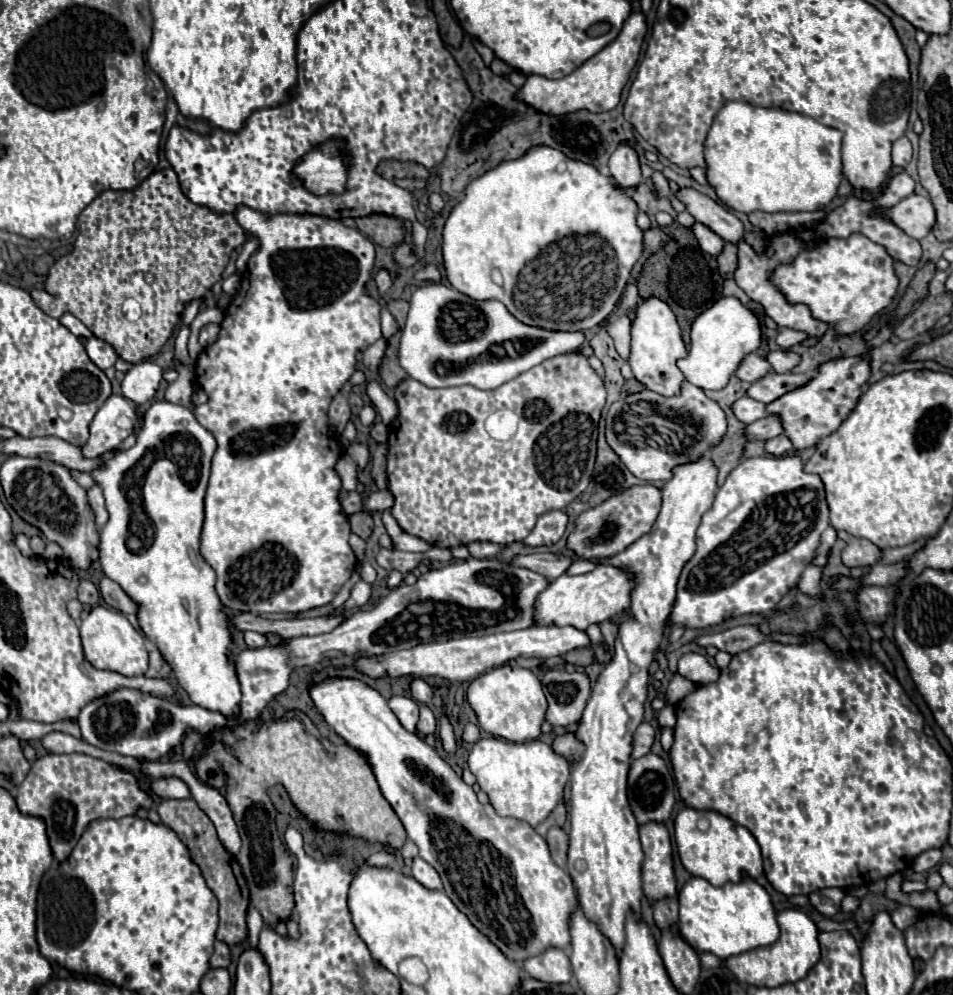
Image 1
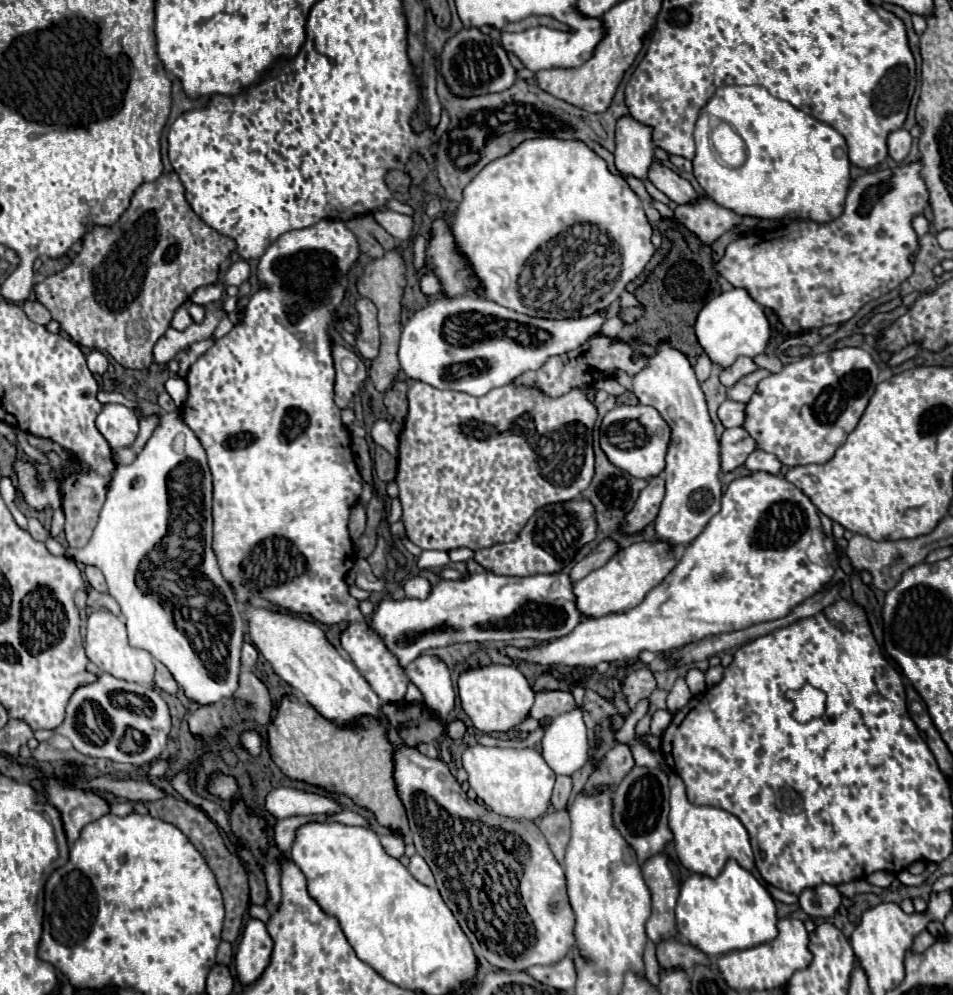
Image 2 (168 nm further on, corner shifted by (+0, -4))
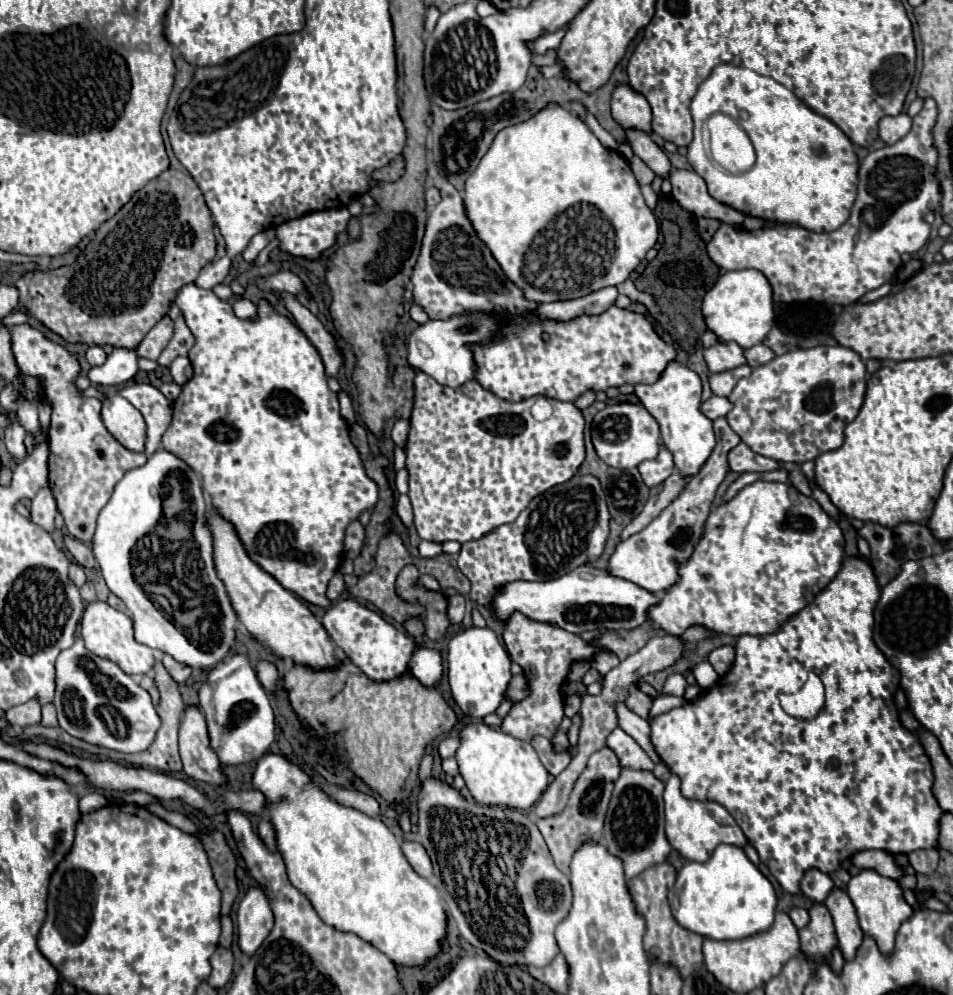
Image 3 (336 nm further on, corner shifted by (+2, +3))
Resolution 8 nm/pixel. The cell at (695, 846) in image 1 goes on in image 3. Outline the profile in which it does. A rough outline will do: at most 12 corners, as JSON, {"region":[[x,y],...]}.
{"region":[[666,781],[666,835],[690,861],[720,843],[746,845],[734,817],[714,801],[686,799]]}

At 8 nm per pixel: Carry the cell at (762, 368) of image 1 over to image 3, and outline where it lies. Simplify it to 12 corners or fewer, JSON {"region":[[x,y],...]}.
{"region":[[716,343],[704,351],[710,373],[746,363],[736,343]]}

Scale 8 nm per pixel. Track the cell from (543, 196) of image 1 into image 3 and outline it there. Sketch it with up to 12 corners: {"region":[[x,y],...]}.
{"region":[[554,103],[464,207],[534,303],[626,281],[658,239],[628,161]]}

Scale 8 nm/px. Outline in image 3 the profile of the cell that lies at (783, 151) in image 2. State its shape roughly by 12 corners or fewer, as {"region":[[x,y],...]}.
{"region":[[718,65],[686,157],[716,201],[818,233],[858,157],[830,119]]}

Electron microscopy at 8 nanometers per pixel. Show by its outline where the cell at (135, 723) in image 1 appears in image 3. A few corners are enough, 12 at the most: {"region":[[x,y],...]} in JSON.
{"region":[[80,637],[56,659],[66,733],[148,749],[150,693]]}

